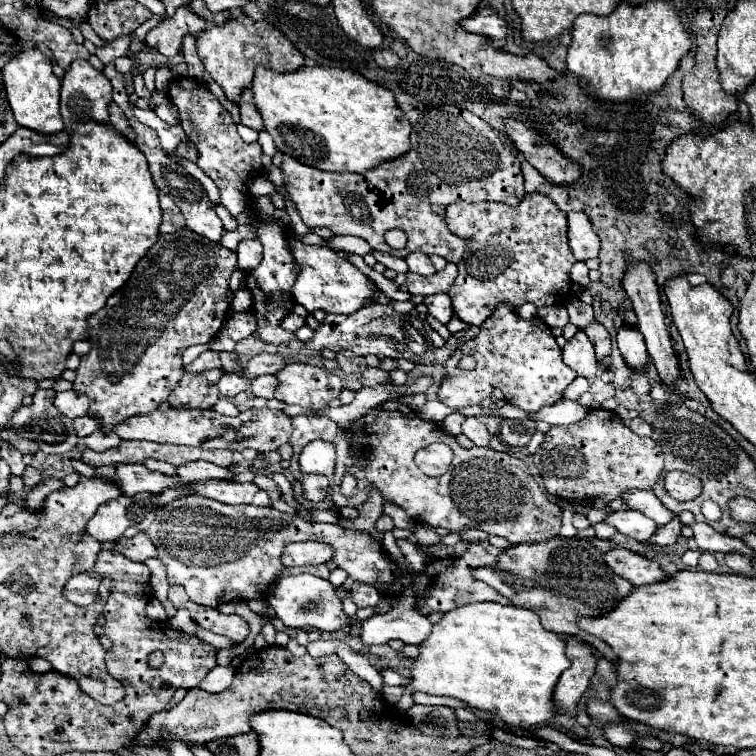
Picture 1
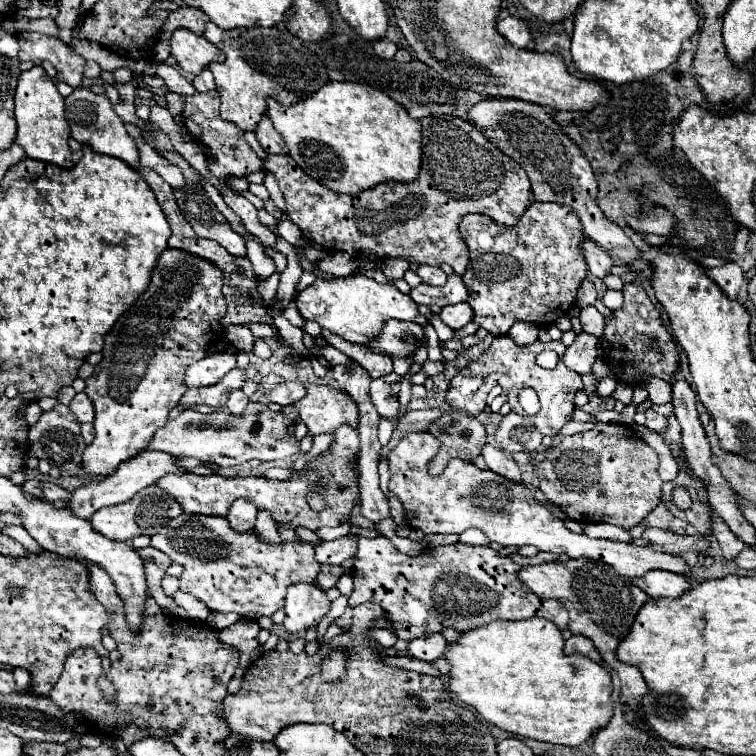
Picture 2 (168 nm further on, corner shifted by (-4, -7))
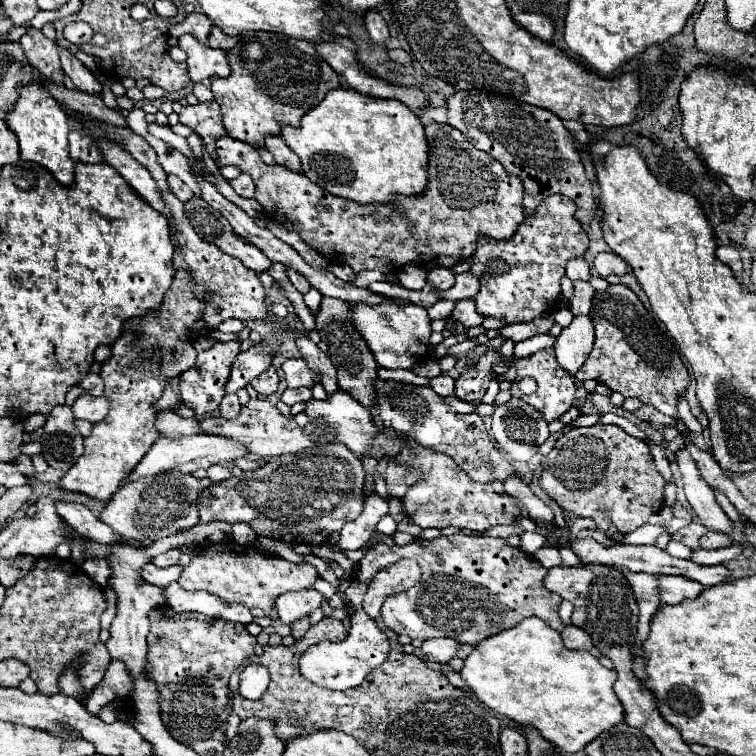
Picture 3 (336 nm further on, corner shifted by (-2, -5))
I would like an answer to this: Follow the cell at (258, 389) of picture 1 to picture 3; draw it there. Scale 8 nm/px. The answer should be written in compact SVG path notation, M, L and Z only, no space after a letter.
M286 389L280 397L286 405L296 405L302 401L310 401L312 399L312 391L310 389Z

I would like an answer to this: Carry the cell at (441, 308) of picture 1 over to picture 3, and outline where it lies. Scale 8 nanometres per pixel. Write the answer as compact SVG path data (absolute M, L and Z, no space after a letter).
M464 299L464 301L458 301L452 315L462 321L462 325L468 329L468 327L476 327L476 325L482 325L484 317L476 311L476 305L472 299Z

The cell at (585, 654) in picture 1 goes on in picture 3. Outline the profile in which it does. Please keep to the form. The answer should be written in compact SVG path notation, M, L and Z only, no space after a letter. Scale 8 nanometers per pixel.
M568 625L564 631L562 631L562 639L564 639L564 645L568 649L584 649L584 651L590 651L592 649L592 639L590 635L576 627L576 625Z

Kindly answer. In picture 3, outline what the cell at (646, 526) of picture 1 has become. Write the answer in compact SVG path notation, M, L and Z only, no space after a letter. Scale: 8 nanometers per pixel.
M708 531L700 539L700 547L704 547L704 549L722 549L722 547L730 547L732 543L734 543L734 539L730 535L716 533L716 531Z

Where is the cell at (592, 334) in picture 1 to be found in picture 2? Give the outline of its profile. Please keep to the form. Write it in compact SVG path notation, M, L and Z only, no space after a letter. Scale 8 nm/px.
M586 307L580 311L580 323L582 323L582 329L584 333L590 333L598 339L602 339L604 335L604 317L600 315L600 311L596 307Z

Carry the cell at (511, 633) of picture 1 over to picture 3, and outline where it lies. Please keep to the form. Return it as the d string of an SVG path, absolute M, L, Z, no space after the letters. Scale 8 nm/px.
M536 617L524 619L516 627L488 637L488 641L482 641L464 661L464 669L460 675L472 689L476 699L488 709L496 711L498 715L506 715L520 725L530 725L538 729L546 741L558 745L568 753L582 751L602 731L624 723L624 707L612 689L616 681L616 671L606 669L588 651L566 649L560 633L550 629L544 621Z

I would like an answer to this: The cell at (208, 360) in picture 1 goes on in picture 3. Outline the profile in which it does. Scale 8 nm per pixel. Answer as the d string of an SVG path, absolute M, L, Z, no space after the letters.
M228 341L228 343L214 343L210 349L198 353L194 367L190 367L188 371L184 371L180 375L180 397L182 403L188 405L196 417L204 417L208 413L212 413L214 409L218 409L222 397L226 395L224 387L226 381L230 377L230 369L234 363L234 357L240 353L240 341Z

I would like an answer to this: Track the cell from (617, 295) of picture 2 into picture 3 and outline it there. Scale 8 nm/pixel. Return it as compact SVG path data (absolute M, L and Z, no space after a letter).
M598 253L594 259L594 269L600 277L608 277L612 273L622 277L624 273L628 273L628 265L616 253Z

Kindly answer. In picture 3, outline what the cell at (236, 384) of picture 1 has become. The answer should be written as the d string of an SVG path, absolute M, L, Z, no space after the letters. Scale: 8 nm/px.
M234 393L226 395L226 397L222 399L222 403L220 403L220 415L222 415L224 419L234 419L234 417L238 417L238 413L240 413L238 397L236 397Z

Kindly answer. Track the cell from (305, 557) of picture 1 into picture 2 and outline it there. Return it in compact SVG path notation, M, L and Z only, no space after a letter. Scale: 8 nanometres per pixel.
M346 535L336 541L328 541L328 543L318 545L316 547L316 561L320 565L342 565L356 551L356 543L352 543L352 539L356 539L356 537Z

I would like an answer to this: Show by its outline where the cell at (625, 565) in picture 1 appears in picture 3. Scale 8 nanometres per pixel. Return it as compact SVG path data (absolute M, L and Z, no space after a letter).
M660 577L660 585L662 585L662 603L666 605L676 605L684 599L694 599L698 597L704 587L692 579L686 577Z

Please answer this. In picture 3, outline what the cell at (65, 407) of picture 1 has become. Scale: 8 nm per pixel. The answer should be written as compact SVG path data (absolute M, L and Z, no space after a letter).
M82 393L72 405L76 419L86 419L90 423L102 421L110 411L110 401L106 397L94 397L90 393Z

